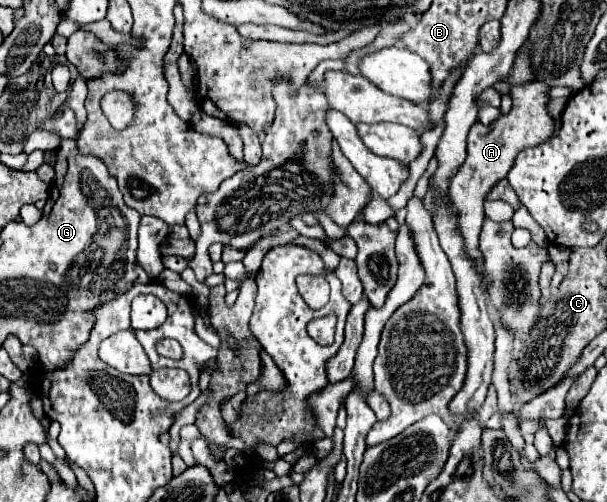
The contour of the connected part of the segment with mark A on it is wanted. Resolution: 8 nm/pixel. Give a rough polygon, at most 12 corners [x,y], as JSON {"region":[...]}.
{"region":[[543,82],[513,86],[513,108],[467,134],[467,158],[449,178],[469,256],[483,202],[517,154],[547,142]]}

